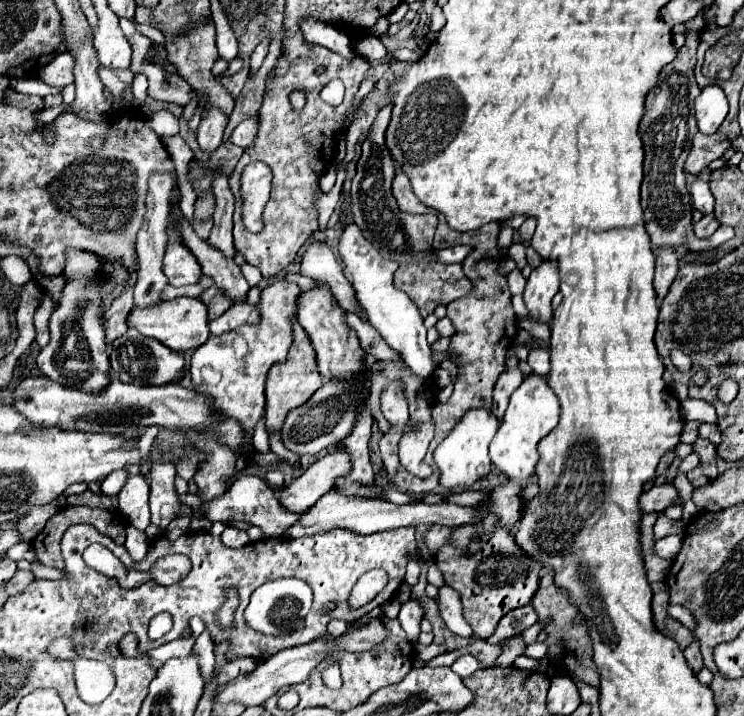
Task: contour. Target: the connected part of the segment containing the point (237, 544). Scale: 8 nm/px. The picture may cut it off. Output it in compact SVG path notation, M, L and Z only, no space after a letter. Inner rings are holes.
M226 526L226 530L222 532L222 542L228 546L228 548L242 548L250 542L248 534L244 530L238 530L234 526Z

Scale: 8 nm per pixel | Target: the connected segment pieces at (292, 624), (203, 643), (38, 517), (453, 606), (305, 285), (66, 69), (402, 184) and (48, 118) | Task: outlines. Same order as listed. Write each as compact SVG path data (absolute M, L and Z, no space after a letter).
M280 578L262 584L260 588L254 590L250 604L244 612L244 618L250 628L256 632L268 634L268 636L278 636L278 634L292 634L298 626L296 622L304 624L306 614L310 612L312 606L312 588L298 578Z
M204 630L204 634L200 634L200 636L196 638L194 648L196 648L198 654L200 654L202 676L204 676L204 680L208 680L208 676L210 676L212 670L214 670L214 668L212 668L212 666L214 666L214 642L212 642L208 630Z
M60 496L56 502L44 504L44 506L36 506L30 508L30 512L20 520L20 524L16 526L20 534L24 534L24 542L32 542L34 536L44 528L44 524L48 522L48 518L52 518L60 508L66 506L66 498Z
M450 586L438 588L436 604L438 604L440 616L446 622L446 626L450 628L450 632L464 636L464 638L472 636L472 628L468 626L468 622L462 616L462 604L460 604L460 596L456 594L456 590L452 590Z
M288 274L286 275L285 280L296 282L302 290L314 290L314 288L316 288L316 282L314 282L314 280L300 274Z
M62 52L48 66L44 66L44 70L40 70L38 78L50 86L66 86L66 78L72 78L72 68L74 68L72 54Z
M396 170L396 176L392 180L392 194L400 206L402 212L408 212L408 214L426 214L426 212L432 212L436 216L440 216L440 212L420 204L412 192L412 186L410 186L410 180L408 176L402 172L402 170Z
M63 104L56 107L45 108L42 111L36 112L36 120L42 122L43 124L50 123L62 113L63 109Z

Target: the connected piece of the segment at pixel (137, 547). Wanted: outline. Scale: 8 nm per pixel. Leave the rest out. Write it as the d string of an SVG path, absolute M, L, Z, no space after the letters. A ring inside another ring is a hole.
M128 526L128 538L126 538L126 550L130 552L130 556L134 560L144 560L144 556L148 554L148 546L150 546L150 540L146 538L144 532L136 530L134 526Z

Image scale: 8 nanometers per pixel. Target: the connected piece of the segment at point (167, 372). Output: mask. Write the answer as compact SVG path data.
M132 326L110 346L110 366L112 366L112 372L116 372L116 376L122 382L132 382L132 384L174 382L174 380L180 380L184 372L184 364L186 364L184 358L178 358L178 354L168 350L168 346L164 346L162 342L156 342L156 338L144 338L144 334L140 334L138 330L132 330Z

